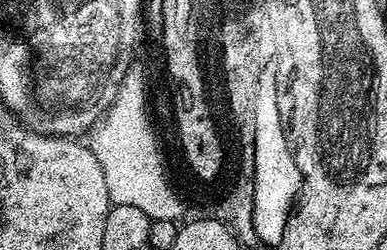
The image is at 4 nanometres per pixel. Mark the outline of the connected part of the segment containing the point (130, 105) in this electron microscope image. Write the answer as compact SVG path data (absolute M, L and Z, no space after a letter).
M136 68L130 72L122 86L120 98L113 100L113 106L88 134L88 147L96 155L104 172L104 182L112 206L133 206L147 214L150 220L179 221L180 206L174 200L168 186L162 182L162 168L156 154L156 146L150 128L144 118L142 104L142 82L137 80Z

